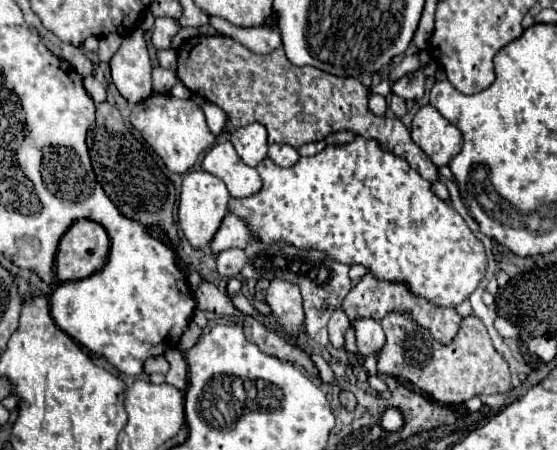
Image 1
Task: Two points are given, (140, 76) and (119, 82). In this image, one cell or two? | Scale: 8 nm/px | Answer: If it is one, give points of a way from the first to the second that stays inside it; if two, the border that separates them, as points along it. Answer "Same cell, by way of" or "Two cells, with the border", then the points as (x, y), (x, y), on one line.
Same cell, by way of (132, 71)

